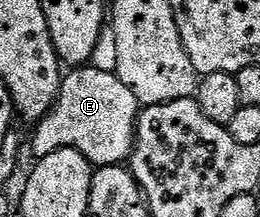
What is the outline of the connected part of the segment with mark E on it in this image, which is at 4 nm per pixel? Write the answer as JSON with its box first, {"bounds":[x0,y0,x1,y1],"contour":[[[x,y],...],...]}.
{"bounds":[31,66,139,168],"contour":[[[93,66],[70,70],[62,78],[61,92],[53,103],[53,110],[36,128],[37,136],[31,139],[31,151],[33,147],[37,159],[64,147],[74,147],[98,168],[124,164],[133,154],[139,114],[136,95],[112,70]]]}

